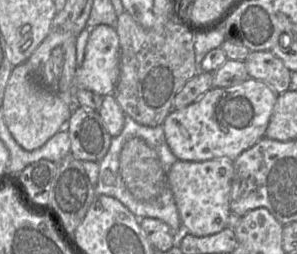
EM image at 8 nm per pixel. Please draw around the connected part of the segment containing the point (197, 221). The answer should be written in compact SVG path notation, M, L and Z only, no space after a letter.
M217 158L206 161L178 160L167 174L166 184L173 192L181 227L188 234L205 237L227 227L230 193L234 173L233 161Z

